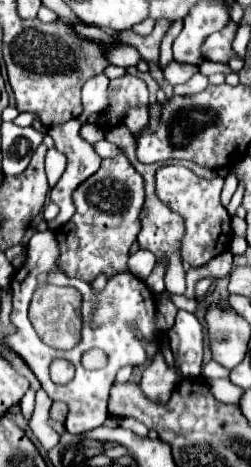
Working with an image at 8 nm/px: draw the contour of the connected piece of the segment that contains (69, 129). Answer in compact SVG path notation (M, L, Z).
M74 118L74 120L70 120L70 122L64 122L64 124L58 124L58 126L54 126L54 128L50 128L48 130L48 134L52 136L52 140L54 140L54 146L68 158L68 166L66 166L66 170L64 170L64 174L62 174L62 178L58 180L58 184L50 190L50 198L52 198L52 202L54 204L58 204L60 206L60 214L48 224L50 226L50 230L54 230L54 228L58 228L58 226L62 226L62 224L66 224L70 218L72 218L72 214L74 214L74 204L72 204L72 192L78 188L78 184L82 184L88 176L92 176L94 172L98 172L98 168L100 168L100 164L102 164L102 158L94 152L94 146L92 144L88 144L82 136L80 136L80 128L82 128L82 120L78 120L78 118Z

